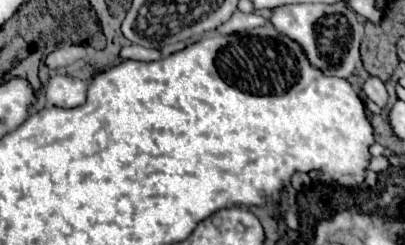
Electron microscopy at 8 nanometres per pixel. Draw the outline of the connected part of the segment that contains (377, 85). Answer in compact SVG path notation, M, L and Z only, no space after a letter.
M368 76L368 78L364 80L364 84L362 84L362 90L364 90L364 94L366 94L370 100L374 100L380 108L386 106L386 102L388 102L388 94L386 94L384 82L382 82L380 78L376 78L376 76Z

